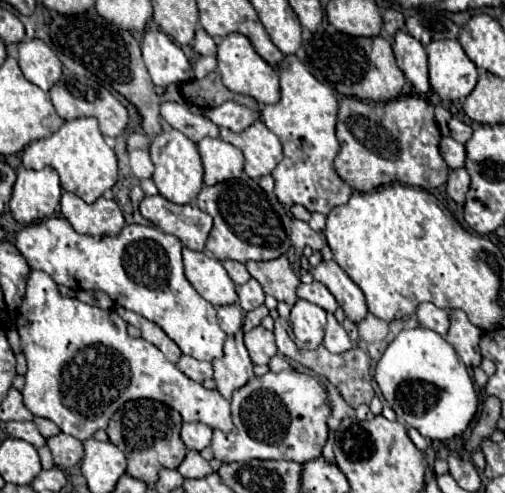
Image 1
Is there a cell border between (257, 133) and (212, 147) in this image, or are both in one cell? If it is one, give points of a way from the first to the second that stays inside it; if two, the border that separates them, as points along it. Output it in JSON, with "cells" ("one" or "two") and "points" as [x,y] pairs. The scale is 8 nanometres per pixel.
{"cells":"two","points":[[219,137],[242,151],[245,158],[243,173]]}

